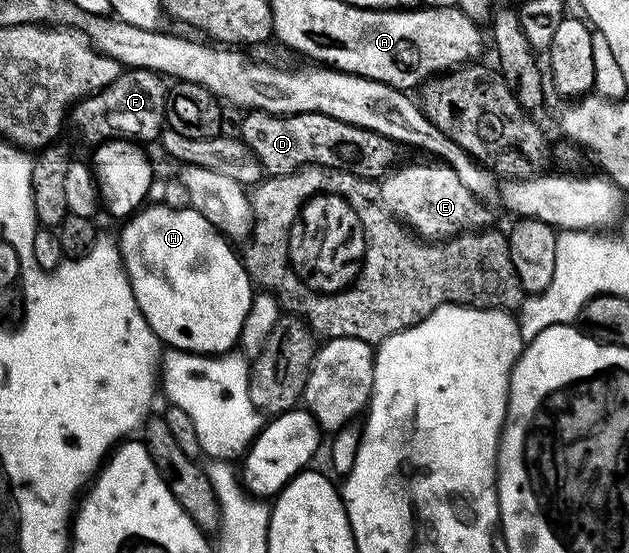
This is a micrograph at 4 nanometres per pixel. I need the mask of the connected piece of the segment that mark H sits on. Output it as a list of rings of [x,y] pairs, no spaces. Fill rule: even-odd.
[[[191,205],[180,207],[157,206],[145,206],[143,209],[137,210],[133,214],[137,215],[121,229],[120,239],[118,238],[120,257],[124,260],[124,271],[128,274],[128,280],[132,286],[134,297],[138,301],[138,309],[142,313],[142,317],[146,317],[150,329],[160,339],[161,344],[167,345],[169,348],[178,351],[192,351],[195,355],[223,355],[231,352],[239,344],[240,330],[246,321],[246,313],[254,298],[253,279],[248,275],[248,270],[244,268],[241,256],[237,252],[236,255],[232,252],[232,247],[228,244],[231,242],[217,231],[214,224],[206,221],[206,217],[202,217],[202,213],[198,213]]]

